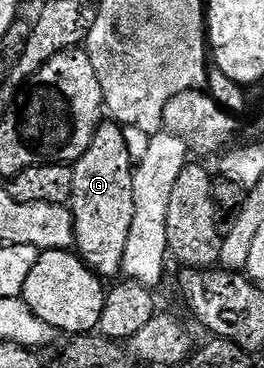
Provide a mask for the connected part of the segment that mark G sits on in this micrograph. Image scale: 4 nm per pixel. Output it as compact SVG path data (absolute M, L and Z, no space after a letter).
M101 123L90 147L74 163L74 191L70 208L74 231L80 238L75 242L74 249L84 262L91 262L91 257L96 253L95 237L100 240L100 253L108 257L104 265L95 266L94 269L101 279L116 279L122 273L122 259L126 255L124 244L126 239L130 239L130 223L134 223L133 172L134 162L126 149L123 128L115 123Z

